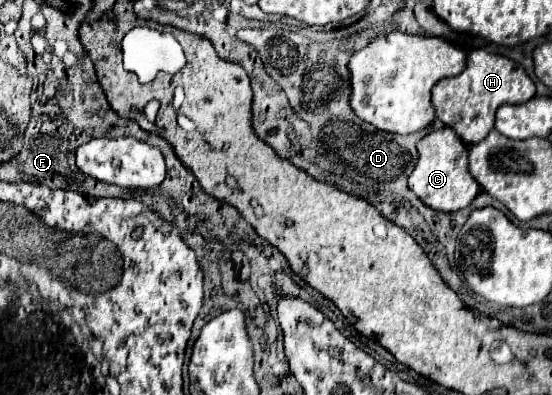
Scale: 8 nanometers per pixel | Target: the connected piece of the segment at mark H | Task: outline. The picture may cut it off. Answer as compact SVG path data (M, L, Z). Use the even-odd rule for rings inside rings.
M482 48L468 54L468 64L462 74L444 78L432 88L432 104L436 116L450 126L466 144L478 144L492 130L494 112L502 104L522 104L534 96L536 88L524 68L506 56L490 54Z

